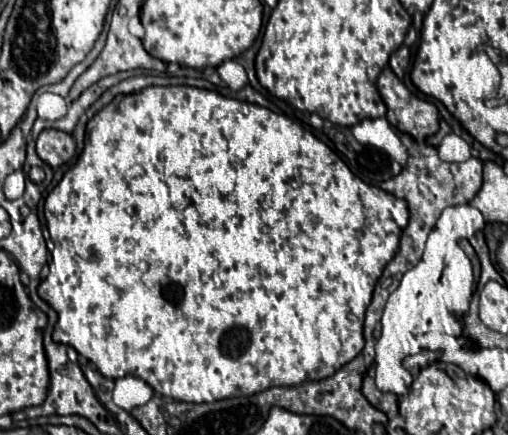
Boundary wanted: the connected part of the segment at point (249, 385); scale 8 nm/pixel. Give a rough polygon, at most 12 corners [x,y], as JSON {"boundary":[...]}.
{"boundary":[[145,87],[45,199],[53,339],[187,403],[331,377],[409,223]]}

